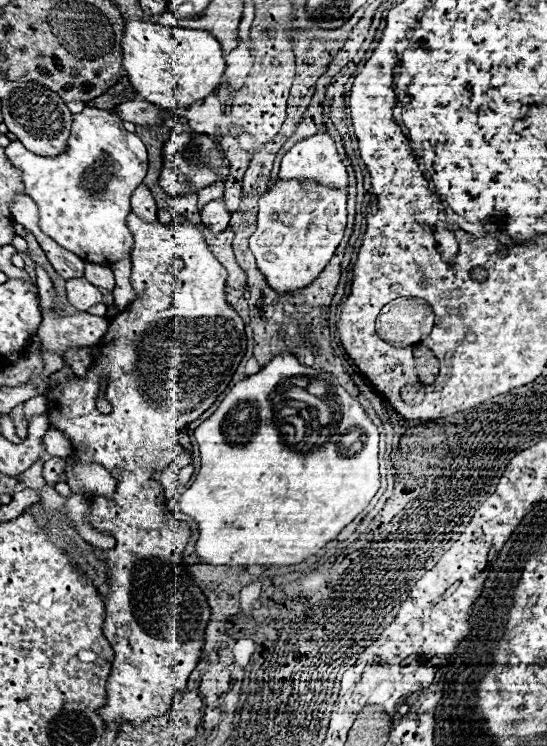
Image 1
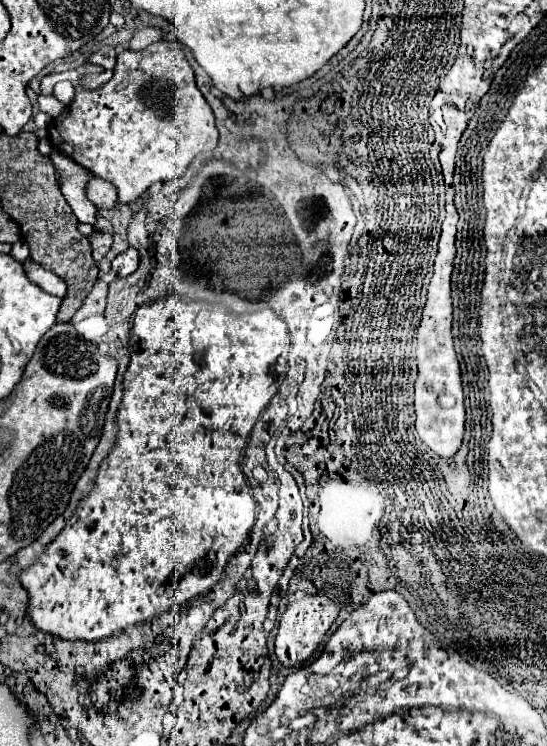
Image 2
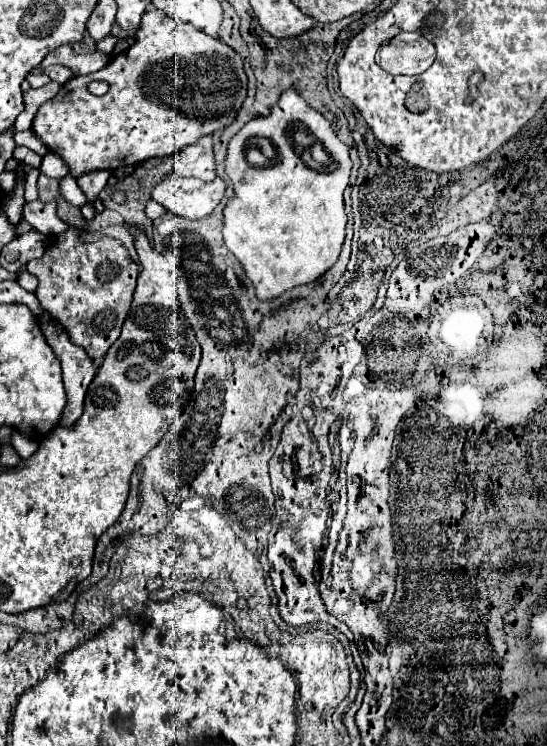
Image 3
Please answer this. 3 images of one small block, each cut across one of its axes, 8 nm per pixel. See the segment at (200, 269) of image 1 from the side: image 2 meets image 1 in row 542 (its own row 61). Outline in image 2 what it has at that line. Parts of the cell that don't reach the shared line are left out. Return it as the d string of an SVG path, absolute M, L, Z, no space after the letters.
M160 40L142 50L124 50L116 56L114 76L96 90L86 90L82 86L82 76L102 72L102 66L84 64L68 72L52 72L42 78L42 94L50 96L54 84L60 80L70 80L76 88L74 100L64 108L62 116L48 126L52 144L74 162L86 170L110 180L118 188L118 202L128 204L144 194L154 182L174 180L184 174L192 158L200 152L212 152L218 144L218 130L214 124L214 112L202 92L196 86L194 72L184 58L182 48L176 42Z

